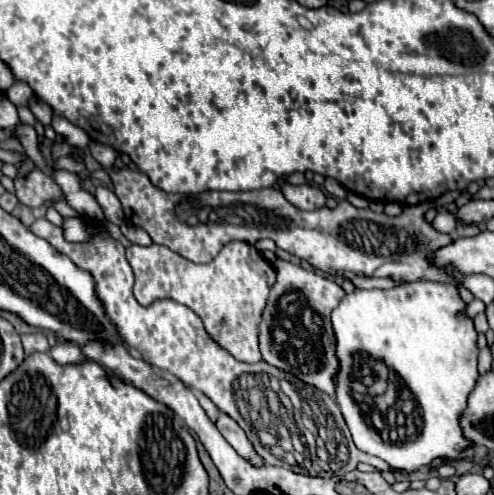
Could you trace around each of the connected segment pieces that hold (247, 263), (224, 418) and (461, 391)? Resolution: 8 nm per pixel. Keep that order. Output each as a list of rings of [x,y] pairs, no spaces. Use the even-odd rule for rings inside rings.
[[[240,240],[228,242],[208,264],[190,262],[160,244],[132,244],[126,250],[126,258],[136,276],[134,296],[140,304],[148,306],[158,298],[172,298],[186,304],[202,318],[208,334],[236,360],[262,360],[258,350],[258,324],[268,292],[276,280],[276,272],[252,244]]]
[[[220,412],[218,420],[216,420],[216,428],[220,430],[220,434],[232,444],[232,448],[244,456],[246,460],[250,460],[254,466],[260,466],[262,464],[262,458],[254,452],[252,444],[248,442],[244,430],[240,430],[240,426],[236,426],[236,422],[232,422],[232,418],[228,418],[228,414]]]
[[[408,282],[390,290],[354,290],[352,294],[346,294],[332,312],[332,326],[338,340],[336,354],[340,358],[334,398],[340,404],[358,450],[378,456],[394,468],[406,470],[426,466],[434,458],[456,460],[458,452],[470,446],[462,436],[458,420],[466,408],[468,394],[478,380],[478,334],[472,320],[462,314],[462,308],[464,300],[458,296],[454,284]],[[356,354],[382,360],[412,392],[422,416],[420,436],[416,434],[412,442],[384,442],[380,432],[362,416],[360,404],[352,398],[350,378],[342,378],[342,370],[350,370]]]

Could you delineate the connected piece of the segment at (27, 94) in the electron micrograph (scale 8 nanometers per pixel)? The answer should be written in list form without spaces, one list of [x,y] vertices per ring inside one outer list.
[[[16,80],[8,90],[6,90],[6,96],[8,96],[8,100],[12,102],[12,104],[22,104],[22,106],[26,106],[28,104],[28,100],[32,98],[32,88],[26,84],[26,82],[20,82],[20,80]]]

